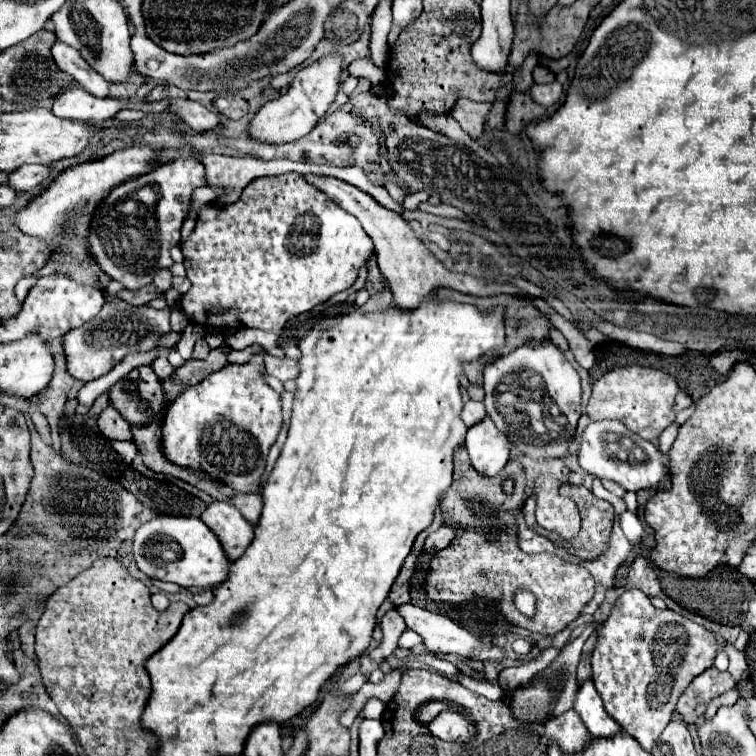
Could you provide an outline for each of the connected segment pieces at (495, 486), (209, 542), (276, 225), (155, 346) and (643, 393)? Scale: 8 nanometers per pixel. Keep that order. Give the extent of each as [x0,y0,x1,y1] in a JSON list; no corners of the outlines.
[[425,447,595,635],[133,515,231,587],[181,173,373,333],[63,281,171,383],[587,365,679,441]]

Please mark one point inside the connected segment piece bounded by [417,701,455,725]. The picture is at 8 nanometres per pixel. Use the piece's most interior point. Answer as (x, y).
(428, 712)

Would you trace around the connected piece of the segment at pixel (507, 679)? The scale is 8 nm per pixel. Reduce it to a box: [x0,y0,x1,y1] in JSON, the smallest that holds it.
[499,647,559,693]

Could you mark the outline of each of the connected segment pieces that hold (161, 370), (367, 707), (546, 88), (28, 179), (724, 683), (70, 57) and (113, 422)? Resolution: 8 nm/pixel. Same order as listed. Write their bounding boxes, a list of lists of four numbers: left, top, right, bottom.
[[151,357,175,379],[359,699,385,719],[529,81,563,107],[7,163,51,191],[677,667,737,723],[53,41,111,99],[97,407,132,441]]

